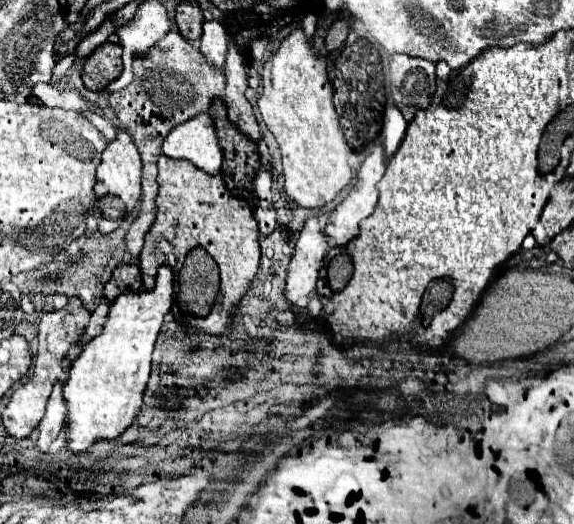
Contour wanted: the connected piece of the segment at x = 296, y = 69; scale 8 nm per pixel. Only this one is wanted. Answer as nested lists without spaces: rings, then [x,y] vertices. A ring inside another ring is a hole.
[[[295,29],[285,37],[279,49],[265,61],[261,87],[263,93],[257,105],[267,129],[281,149],[285,193],[301,207],[321,207],[333,201],[353,179],[347,161],[349,145],[333,105],[333,85],[329,81],[327,61],[313,49],[303,29]]]

